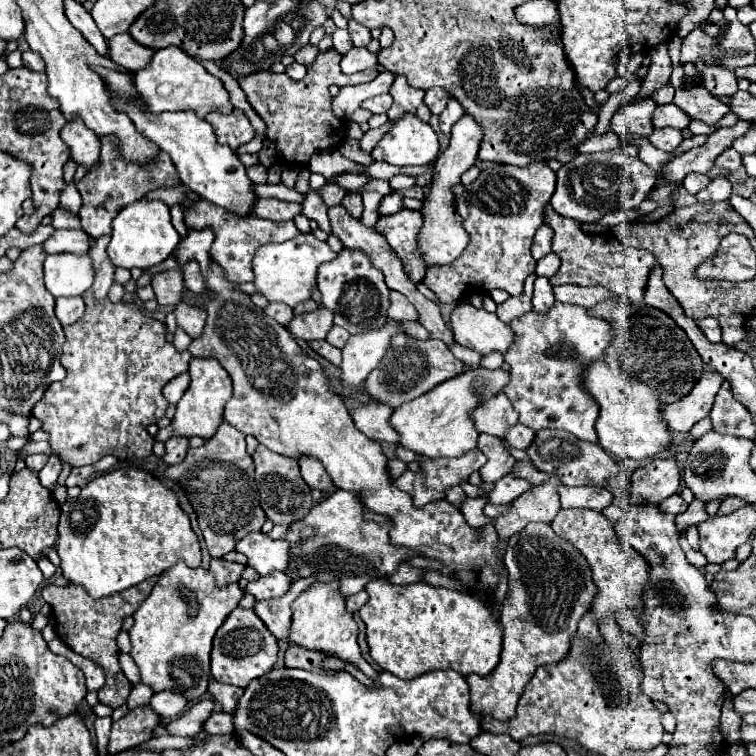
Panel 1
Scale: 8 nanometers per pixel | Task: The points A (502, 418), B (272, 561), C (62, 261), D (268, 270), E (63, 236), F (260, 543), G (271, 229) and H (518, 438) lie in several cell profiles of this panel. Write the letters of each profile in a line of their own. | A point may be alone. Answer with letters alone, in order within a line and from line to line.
A
B F
C
D
E
G
H

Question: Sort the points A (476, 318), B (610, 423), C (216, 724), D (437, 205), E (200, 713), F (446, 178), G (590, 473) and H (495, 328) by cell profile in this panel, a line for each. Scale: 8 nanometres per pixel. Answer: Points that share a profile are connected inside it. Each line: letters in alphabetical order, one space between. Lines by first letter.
A H
B
C
D F
E
G

